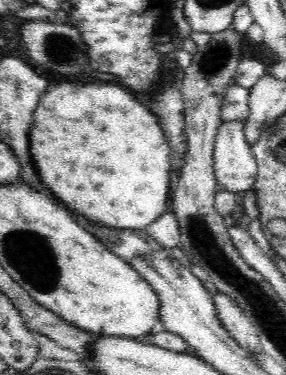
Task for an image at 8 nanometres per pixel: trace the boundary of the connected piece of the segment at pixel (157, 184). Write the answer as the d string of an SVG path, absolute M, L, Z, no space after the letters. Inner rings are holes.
M62 81L56 87L48 86L46 92L40 99L40 105L35 110L32 125L29 129L29 146L31 153L31 162L40 177L40 181L44 183L46 189L50 189L56 197L60 197L60 201L64 201L64 205L70 211L76 211L78 215L82 215L84 219L88 219L90 223L111 227L112 229L138 229L145 230L148 225L154 223L168 209L166 199L170 199L170 151L168 150L168 142L164 135L162 126L156 115L152 111L142 105L141 101L136 101L132 94L126 92L122 86L112 83L88 83L80 84L76 81L72 83Z

